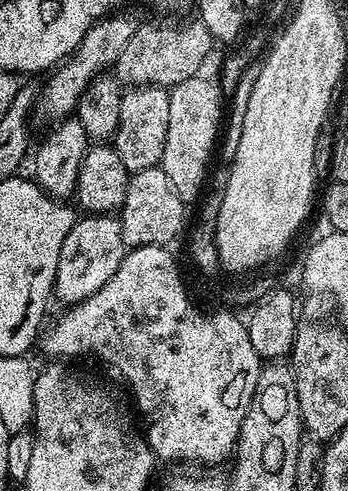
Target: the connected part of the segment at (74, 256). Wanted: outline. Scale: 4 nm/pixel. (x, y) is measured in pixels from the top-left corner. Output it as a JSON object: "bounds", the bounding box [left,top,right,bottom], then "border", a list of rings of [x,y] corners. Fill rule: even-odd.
{"bounds":[53,214,127,306],"border":[[[85,214],[71,226],[67,238],[63,238],[63,250],[59,250],[59,266],[53,283],[53,296],[62,300],[62,305],[72,306],[91,298],[95,290],[99,290],[119,270],[119,262],[123,262],[127,245],[123,242],[121,222],[113,214]]]}

